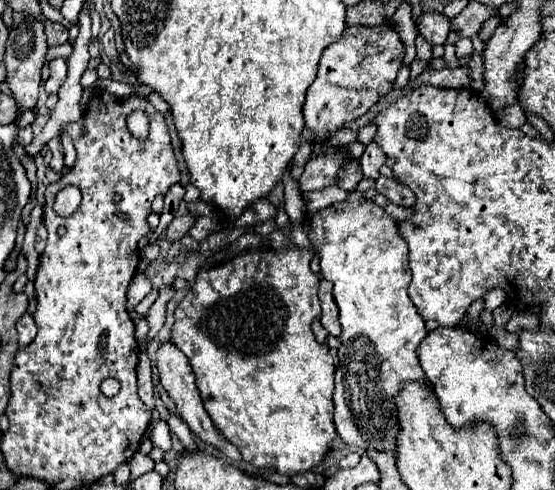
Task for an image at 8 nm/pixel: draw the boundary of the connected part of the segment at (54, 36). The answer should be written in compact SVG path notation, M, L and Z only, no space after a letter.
M43 17L43 23L45 23L45 33L47 33L49 45L63 45L63 43L67 43L69 31L67 31L65 25L53 23L53 21L49 21L49 19L45 19L45 17Z

